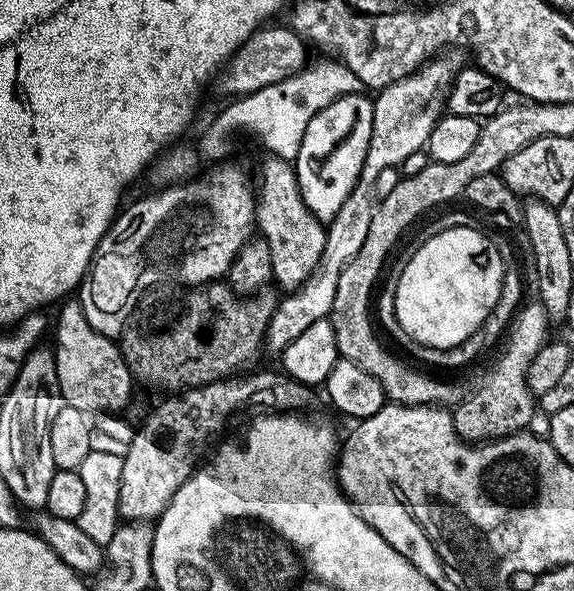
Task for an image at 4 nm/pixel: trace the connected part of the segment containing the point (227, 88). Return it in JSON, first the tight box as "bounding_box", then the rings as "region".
{"bounding_box":[215,25,306,97],"region":[[[267,25],[243,44],[229,62],[221,68],[215,79],[215,87],[228,97],[240,97],[250,95],[267,85],[275,85],[284,79],[290,79],[296,71],[302,70],[306,66],[305,47],[306,40],[302,39],[292,26],[273,27],[277,25]]]}

